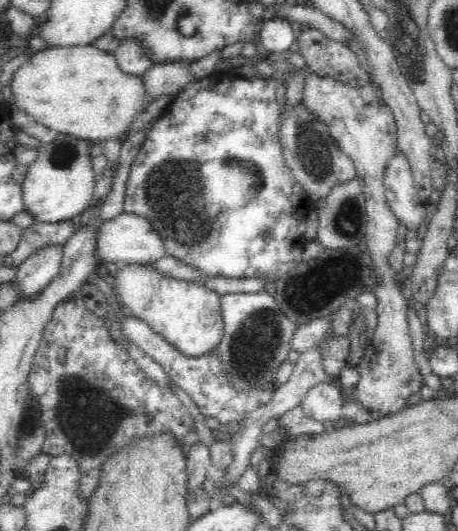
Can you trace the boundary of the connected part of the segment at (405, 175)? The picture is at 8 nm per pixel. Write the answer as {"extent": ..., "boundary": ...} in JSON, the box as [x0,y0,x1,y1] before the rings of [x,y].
{"extent":[383,152,426,231],"boundary":[[[399,152],[395,154],[395,156],[387,162],[383,182],[387,204],[389,204],[392,214],[401,225],[401,231],[416,231],[424,221],[426,208],[425,202],[423,202],[416,192],[411,165],[403,153]]]}

